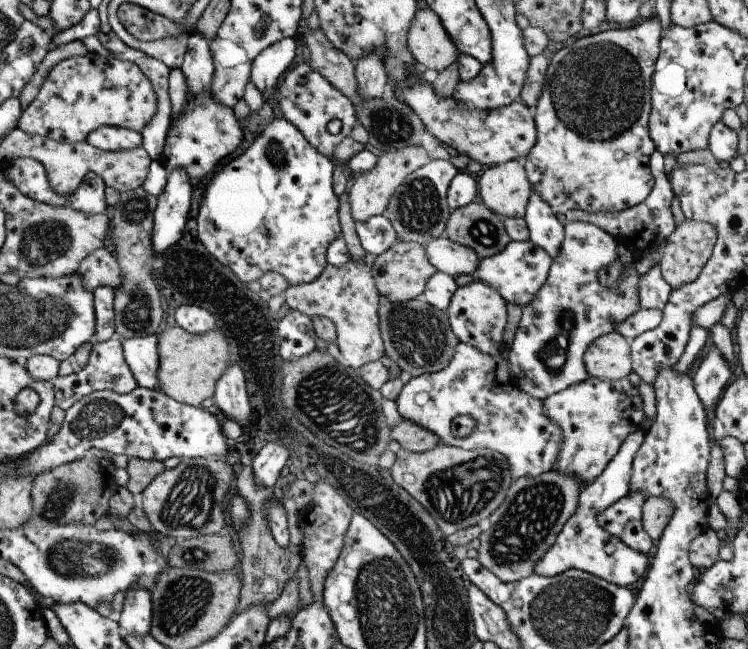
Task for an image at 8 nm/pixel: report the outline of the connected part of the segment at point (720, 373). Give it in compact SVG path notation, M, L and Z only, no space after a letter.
M710 344L709 353L700 362L694 378L691 378L705 410L715 410L723 390L730 382L730 376L732 370L725 358L714 344Z

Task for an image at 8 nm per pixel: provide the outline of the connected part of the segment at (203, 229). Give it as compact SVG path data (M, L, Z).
M286 119L270 120L263 127L250 148L230 160L230 164L224 163L207 185L197 217L200 242L243 283L258 281L268 270L285 276L289 286L309 283L316 280L326 266L328 245L341 236L339 197L332 186L336 165L321 155Z

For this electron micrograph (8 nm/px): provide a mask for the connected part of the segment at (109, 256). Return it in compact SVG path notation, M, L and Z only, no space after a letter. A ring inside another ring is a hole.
M102 247L82 260L77 272L83 278L85 289L92 292L95 288L110 285L113 289L122 286L122 269L110 247Z

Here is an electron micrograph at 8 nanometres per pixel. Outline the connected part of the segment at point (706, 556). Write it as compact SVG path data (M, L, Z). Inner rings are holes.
M710 526L689 544L689 559L696 568L709 569L720 559L722 534Z

